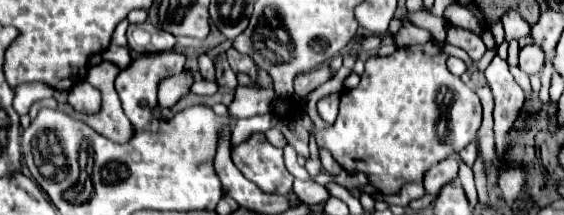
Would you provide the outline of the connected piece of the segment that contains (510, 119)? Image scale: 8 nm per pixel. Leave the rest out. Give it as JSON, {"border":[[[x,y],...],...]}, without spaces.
{"border":[[[494,57],[492,63],[486,67],[486,79],[494,93],[494,137],[496,137],[496,153],[502,155],[506,149],[506,135],[512,129],[520,107],[524,103],[524,91],[514,81],[512,73],[508,71],[508,63],[500,57]]]}

